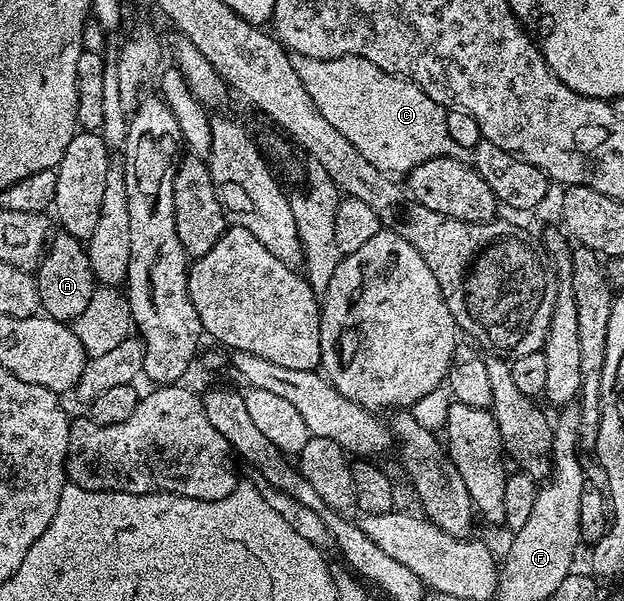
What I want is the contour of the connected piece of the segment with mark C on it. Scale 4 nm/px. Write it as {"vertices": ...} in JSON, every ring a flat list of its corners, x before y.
{"vertices":[[296,56,294,63,298,78,302,78,302,86,306,86,314,106,318,106,326,122,330,122,334,130,341,132,360,151,362,158,366,158,366,162,378,166,383,172,407,174,427,160,461,155,462,149,458,142,454,142,454,138,450,138,450,130,446,128,448,112,411,80,391,76,389,72,374,66,374,62,366,62,366,58,361,56,339,56,333,60]]}

